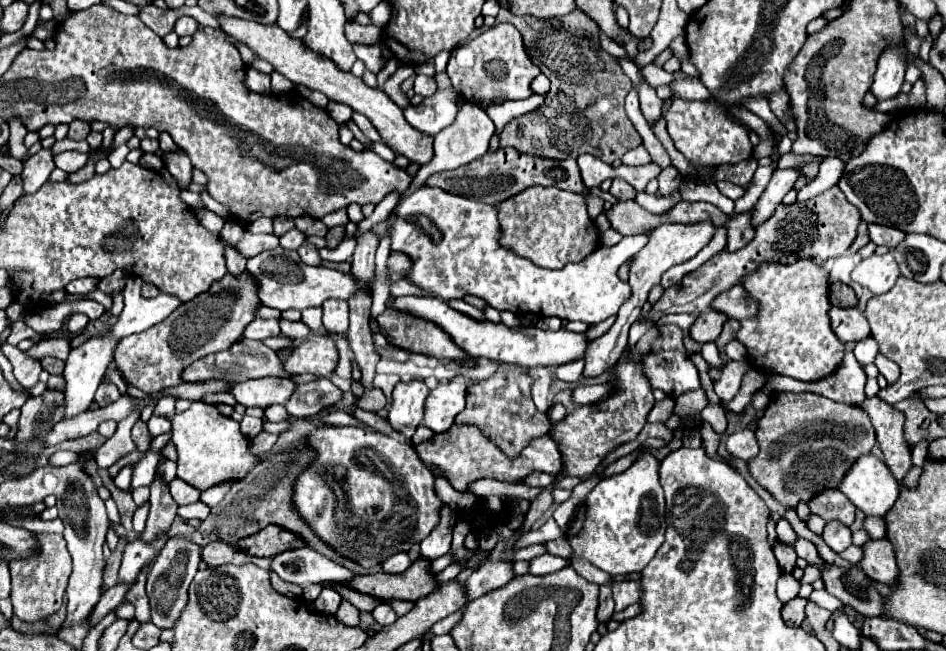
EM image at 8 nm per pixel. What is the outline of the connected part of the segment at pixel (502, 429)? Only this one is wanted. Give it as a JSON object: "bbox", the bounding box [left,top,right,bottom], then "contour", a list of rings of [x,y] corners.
{"bbox":[455,365,547,459],"contour":[[[503,365],[493,377],[479,381],[469,389],[469,399],[465,411],[461,411],[455,417],[455,425],[473,425],[477,427],[491,443],[495,443],[507,457],[515,459],[521,455],[521,451],[537,437],[547,435],[545,431],[545,413],[539,413],[533,405],[529,395],[529,375],[521,371],[519,367]]]}

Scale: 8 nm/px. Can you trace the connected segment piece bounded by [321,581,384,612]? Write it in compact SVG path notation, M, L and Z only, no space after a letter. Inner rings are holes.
M326 581L321 583L321 586L323 588L330 587L335 589L341 595L343 600L349 601L352 605L357 607L360 611L372 612L375 609L375 607L384 603L380 599L356 592L337 582Z

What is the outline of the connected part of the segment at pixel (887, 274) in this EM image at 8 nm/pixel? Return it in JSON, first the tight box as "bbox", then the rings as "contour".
{"bbox":[851,253,899,295],"contour":[[[891,253],[877,255],[863,259],[851,273],[851,279],[861,287],[867,287],[873,295],[881,295],[893,287],[899,277],[899,267]]]}

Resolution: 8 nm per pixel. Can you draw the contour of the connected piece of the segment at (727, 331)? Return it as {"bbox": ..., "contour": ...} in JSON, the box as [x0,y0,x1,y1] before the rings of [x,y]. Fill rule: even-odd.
{"bbox":[715,319,739,363],"contour":[[[729,319],[729,321],[725,323],[725,327],[723,327],[723,333],[721,333],[719,339],[715,341],[717,347],[719,347],[719,351],[721,351],[721,359],[723,359],[723,363],[729,363],[729,357],[727,357],[727,353],[725,353],[725,345],[727,345],[729,341],[735,339],[737,331],[739,331],[739,321]]]}

